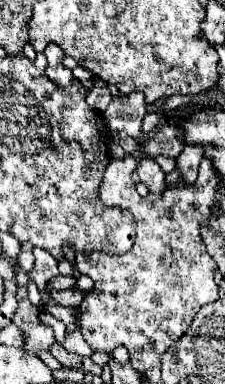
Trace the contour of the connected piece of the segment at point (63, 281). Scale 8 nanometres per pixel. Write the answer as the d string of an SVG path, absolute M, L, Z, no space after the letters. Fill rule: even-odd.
M58 275L52 281L48 281L46 291L52 291L52 289L74 289L74 285L76 285L76 277L72 277L72 275L70 277Z

